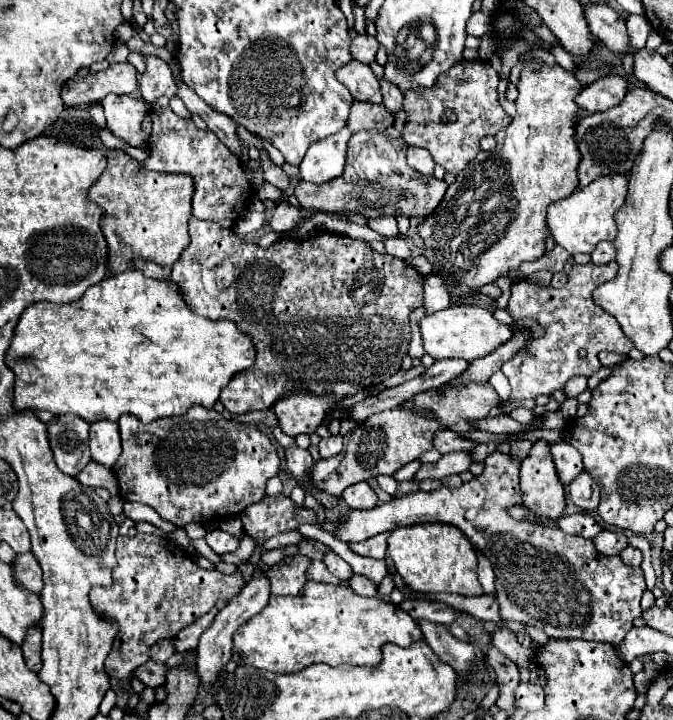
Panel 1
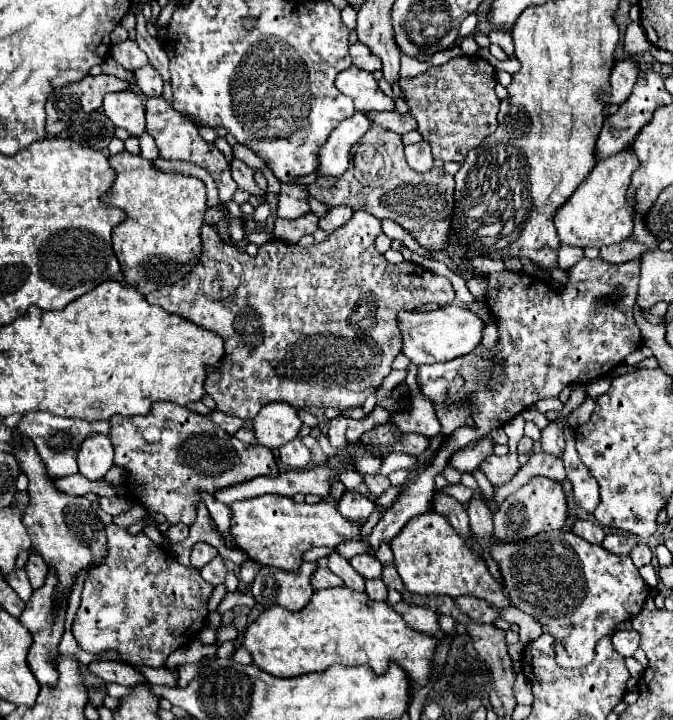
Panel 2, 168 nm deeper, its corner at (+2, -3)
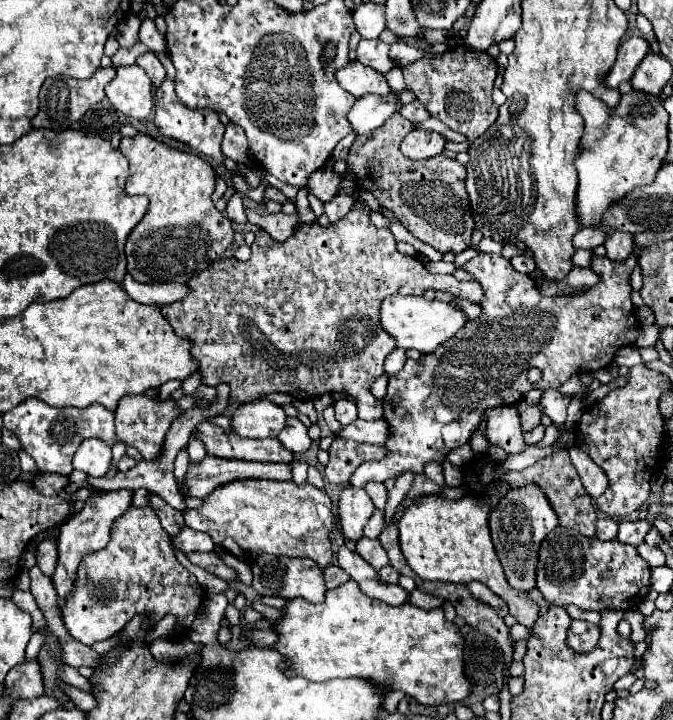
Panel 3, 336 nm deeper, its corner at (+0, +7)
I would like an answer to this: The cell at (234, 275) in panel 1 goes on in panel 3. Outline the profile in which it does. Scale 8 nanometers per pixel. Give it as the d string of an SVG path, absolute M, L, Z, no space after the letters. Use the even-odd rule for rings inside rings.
M357 200L353 210L343 218L339 220L337 224L329 224L327 228L321 228L317 222L315 224L307 224L307 226L301 226L287 242L275 242L265 230L257 230L255 232L255 242L253 242L253 252L251 252L251 258L247 262L239 262L235 258L227 258L223 262L217 262L215 266L211 264L207 270L203 270L203 274L195 276L193 280L187 282L191 286L191 294L181 300L181 302L175 302L175 304L169 304L169 306L163 306L163 316L167 318L167 322L173 326L175 334L181 336L181 338L187 338L191 340L191 352L195 360L199 360L199 370L203 374L203 384L207 386L217 386L221 382L229 384L231 386L231 400L237 402L237 404L245 404L245 402L253 402L257 400L261 394L271 394L271 392L283 392L283 394L291 394L293 398L299 398L299 400L315 400L319 394L333 394L333 392L349 392L349 396L357 402L357 408L359 408L359 418L361 420L381 420L383 416L383 406L381 406L381 400L377 400L369 388L371 384L383 374L383 362L387 358L387 354L395 348L395 340L393 336L389 336L385 330L381 330L381 324L379 324L379 306L381 306L381 300L389 294L423 294L425 290L433 288L433 290L445 290L449 294L455 294L455 296L461 296L461 298L467 298L475 304L479 304L479 300L483 298L483 290L477 282L459 282L457 278L453 278L451 274L429 274L425 270L425 264L417 258L411 258L411 256L405 256L397 250L397 242L393 238L393 234L387 230L387 228L375 228L369 220L369 212L367 212L367 206Z

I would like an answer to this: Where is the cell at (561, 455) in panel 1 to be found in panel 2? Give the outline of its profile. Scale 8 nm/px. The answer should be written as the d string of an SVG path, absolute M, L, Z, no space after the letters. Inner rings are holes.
M549 422L545 430L541 430L541 446L545 454L563 458L565 454L565 440L563 440L563 430L557 426L557 422Z

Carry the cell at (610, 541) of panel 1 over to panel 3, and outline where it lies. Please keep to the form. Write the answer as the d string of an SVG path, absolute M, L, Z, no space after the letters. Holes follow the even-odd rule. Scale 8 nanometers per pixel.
M633 520L633 522L619 522L619 534L617 540L631 544L631 546L639 546L645 540L645 534L651 530L651 526L645 520Z

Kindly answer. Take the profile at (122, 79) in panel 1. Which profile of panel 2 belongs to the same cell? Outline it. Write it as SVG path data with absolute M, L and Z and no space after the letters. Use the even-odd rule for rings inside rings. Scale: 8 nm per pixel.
M107 58L103 64L101 64L103 72L105 74L99 74L99 76L85 76L83 80L79 82L73 82L69 86L63 86L63 88L57 88L49 100L47 100L47 132L49 134L59 134L61 130L67 128L67 120L73 118L73 116L79 116L79 114L89 114L93 110L99 110L101 108L101 98L107 94L107 92L121 92L121 90L127 90L129 88L129 82L127 80L133 80L133 72L125 70L123 66L119 66L113 58ZM107 74L113 74L113 76L107 76ZM119 76L119 78L115 78ZM123 78L123 80L121 80Z

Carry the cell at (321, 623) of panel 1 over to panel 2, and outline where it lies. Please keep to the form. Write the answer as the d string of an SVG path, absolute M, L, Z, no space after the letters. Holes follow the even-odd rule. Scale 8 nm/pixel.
M341 586L315 590L309 604L299 612L289 612L283 606L273 604L247 626L243 648L253 656L253 662L261 670L273 676L293 678L327 670L331 664L367 664L377 674L383 674L393 660L409 670L411 686L425 686L437 640L411 630L387 602L375 602L363 592Z

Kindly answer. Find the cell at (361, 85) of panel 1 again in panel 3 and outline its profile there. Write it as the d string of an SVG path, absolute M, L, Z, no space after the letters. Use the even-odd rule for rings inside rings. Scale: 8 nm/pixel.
M349 62L345 68L337 72L337 82L343 90L351 92L355 98L361 98L365 94L389 94L389 84L383 74L375 72L369 66L363 66L361 62Z

